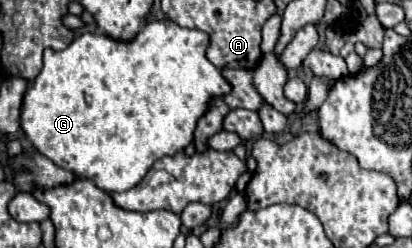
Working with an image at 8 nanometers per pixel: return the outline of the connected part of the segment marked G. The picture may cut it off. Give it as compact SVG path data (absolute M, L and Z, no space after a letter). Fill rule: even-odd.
M152 20L152 22L146 22L142 26L142 30L132 40L116 40L116 38L112 38L108 34L102 34L102 32L98 32L98 34L84 32L68 48L64 48L60 52L56 52L52 48L46 48L44 50L44 68L38 74L38 78L34 80L32 88L24 96L22 130L24 130L26 140L32 142L34 148L40 154L44 154L46 158L50 158L56 166L92 180L98 188L102 188L106 192L124 192L124 190L134 188L136 184L140 184L140 180L146 176L148 168L156 160L160 160L162 156L174 156L174 152L182 152L186 146L192 144L194 124L198 122L198 116L202 116L202 112L206 112L206 104L210 104L210 96L226 96L230 92L230 84L222 76L222 70L218 66L210 64L210 60L206 58L208 44L210 44L210 38L202 30L180 28L172 20Z

